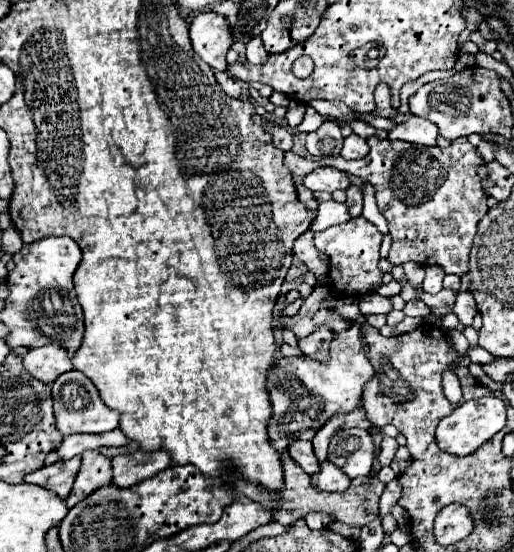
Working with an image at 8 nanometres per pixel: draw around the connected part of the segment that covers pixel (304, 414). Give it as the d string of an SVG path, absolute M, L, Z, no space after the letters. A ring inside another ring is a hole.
M350 331L334 333L330 343L330 359L318 363L306 357L282 357L266 375L266 389L270 393L272 415L268 421L270 445L282 453L290 439L312 439L316 431L334 415L350 413L360 405L362 387L372 379L374 369L364 355L358 337L350 337Z

